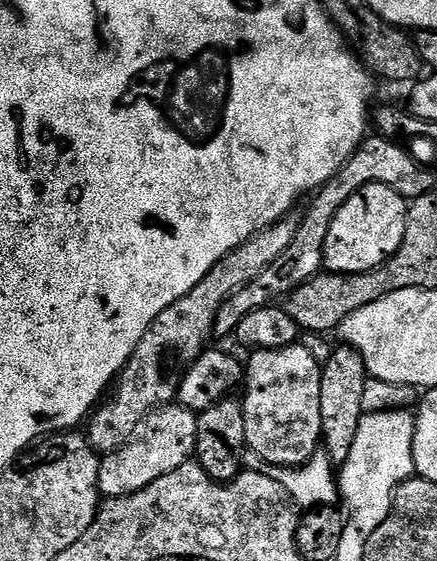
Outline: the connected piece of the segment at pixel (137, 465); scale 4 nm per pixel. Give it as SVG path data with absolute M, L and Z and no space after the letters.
M175 402L155 408L140 425L140 431L120 450L103 455L98 469L98 490L103 497L131 496L156 478L172 474L195 455L198 447L198 417L189 408Z

